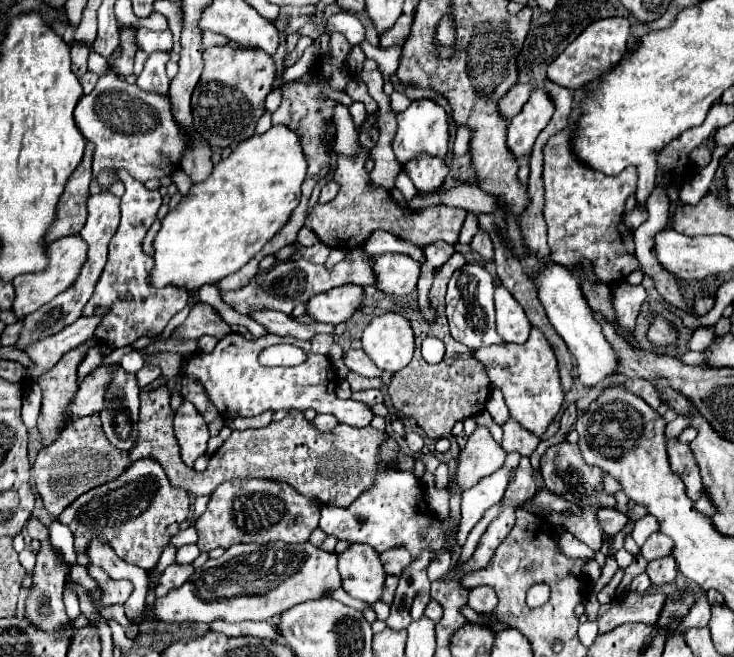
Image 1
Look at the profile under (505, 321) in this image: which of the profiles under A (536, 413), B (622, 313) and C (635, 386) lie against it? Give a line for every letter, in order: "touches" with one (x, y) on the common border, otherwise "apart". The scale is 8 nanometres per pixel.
A: touches (519, 343)
B: apart
C: apart

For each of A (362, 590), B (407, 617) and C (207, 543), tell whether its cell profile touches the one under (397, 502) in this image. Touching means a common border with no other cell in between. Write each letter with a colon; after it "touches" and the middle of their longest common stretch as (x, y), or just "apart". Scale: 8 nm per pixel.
A: touches (367, 544)
B: touches (421, 550)
C: touches (320, 515)

